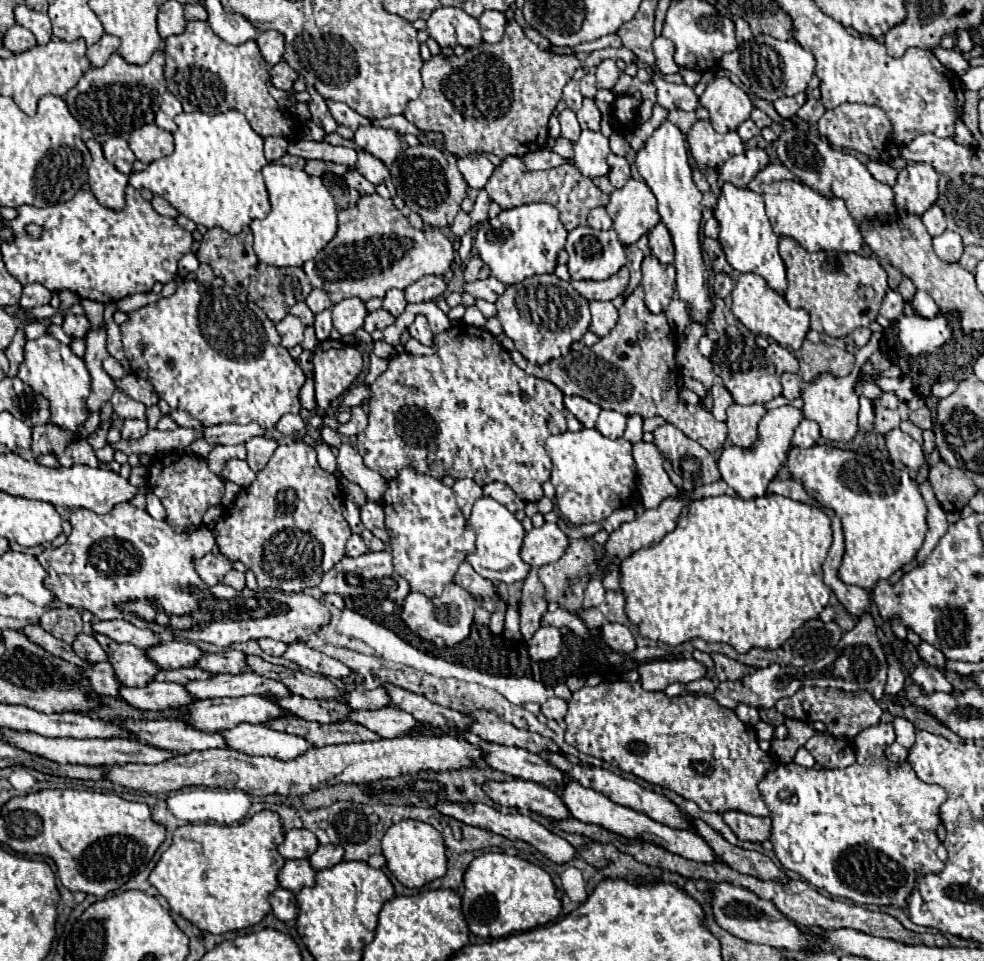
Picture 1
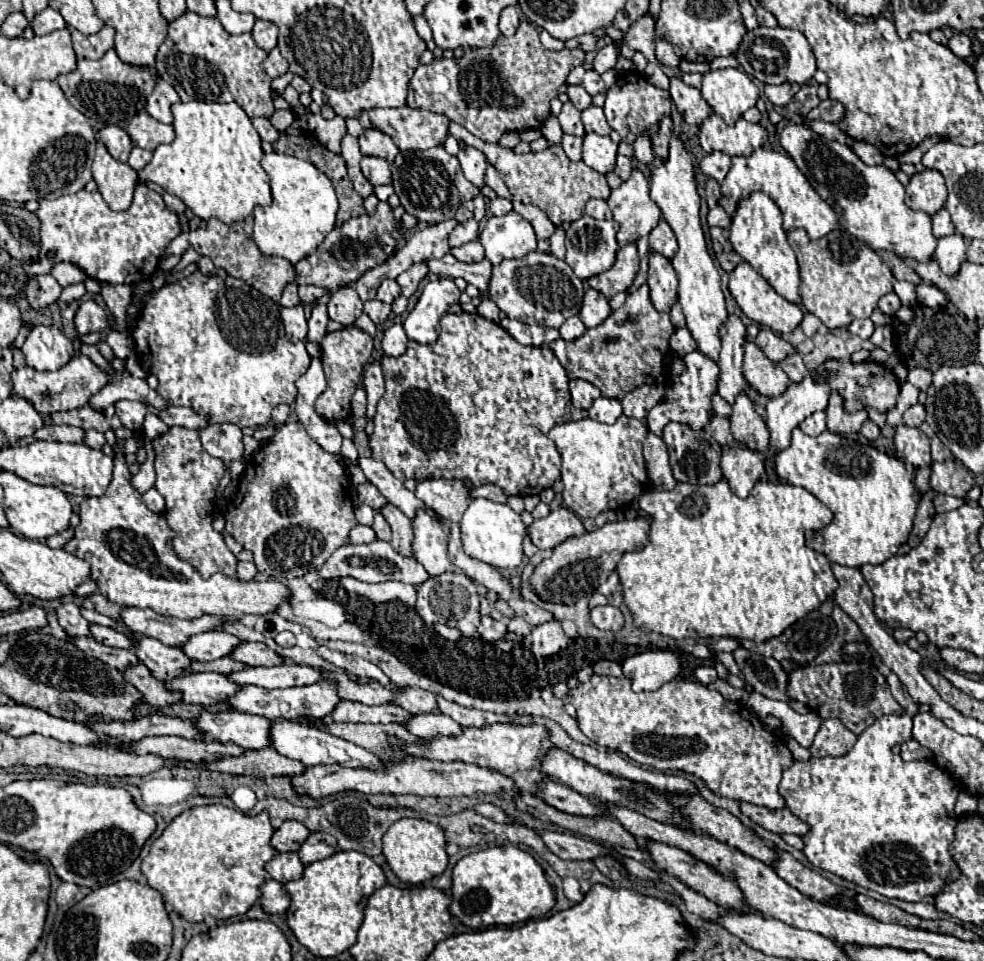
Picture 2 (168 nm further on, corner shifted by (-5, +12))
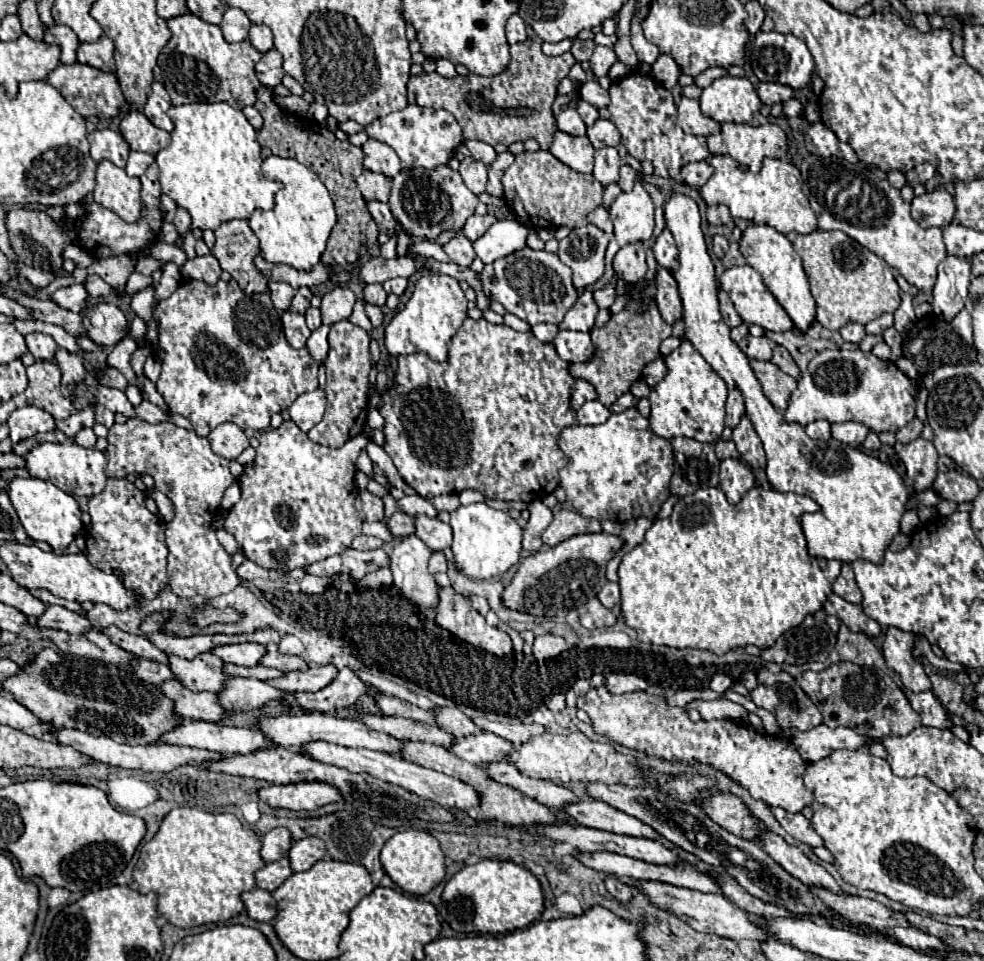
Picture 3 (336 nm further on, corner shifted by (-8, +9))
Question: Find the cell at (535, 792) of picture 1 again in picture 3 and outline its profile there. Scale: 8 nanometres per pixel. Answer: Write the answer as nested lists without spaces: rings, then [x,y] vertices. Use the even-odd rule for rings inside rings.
[[[579,801],[573,805],[567,805],[565,811],[585,827],[601,829],[601,831],[611,831],[611,833],[621,833],[621,835],[631,835],[631,837],[645,837],[645,839],[655,839],[661,841],[663,837],[649,827],[647,823],[603,803],[603,801]]]

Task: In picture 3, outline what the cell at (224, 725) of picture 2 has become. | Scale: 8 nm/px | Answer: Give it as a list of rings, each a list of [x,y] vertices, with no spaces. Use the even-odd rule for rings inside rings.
[[[325,713],[267,717],[267,719],[259,721],[259,729],[267,731],[267,735],[271,735],[271,739],[275,739],[275,743],[279,743],[281,747],[287,747],[287,749],[299,749],[301,745],[311,743],[311,741],[327,741],[327,743],[335,743],[335,745],[341,745],[341,747],[365,747],[365,749],[387,753],[387,755],[401,755],[403,745],[405,745],[405,741],[395,739],[387,733],[379,733],[379,731],[367,727],[361,721],[339,719],[339,717],[325,715]]]

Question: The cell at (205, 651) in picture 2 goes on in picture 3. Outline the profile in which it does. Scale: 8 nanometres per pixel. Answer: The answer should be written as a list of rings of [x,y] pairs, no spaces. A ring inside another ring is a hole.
[[[241,643],[241,645],[215,647],[213,653],[217,657],[221,657],[225,663],[243,665],[243,667],[255,667],[255,665],[259,665],[261,657],[265,655],[265,647],[257,645],[257,643]]]

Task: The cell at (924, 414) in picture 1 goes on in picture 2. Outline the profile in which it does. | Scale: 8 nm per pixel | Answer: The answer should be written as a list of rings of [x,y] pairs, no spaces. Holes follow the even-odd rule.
[[[914,404],[904,412],[904,424],[908,426],[920,426],[926,420],[926,410],[922,404]]]

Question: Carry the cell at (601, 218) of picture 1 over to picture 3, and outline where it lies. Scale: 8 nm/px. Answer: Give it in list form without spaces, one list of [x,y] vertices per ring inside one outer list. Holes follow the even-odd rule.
[[[597,207],[595,211],[591,211],[591,213],[587,215],[587,221],[593,223],[595,227],[599,227],[599,229],[605,231],[605,233],[611,233],[611,231],[613,231],[613,223],[611,223],[609,211],[607,211],[605,207]]]

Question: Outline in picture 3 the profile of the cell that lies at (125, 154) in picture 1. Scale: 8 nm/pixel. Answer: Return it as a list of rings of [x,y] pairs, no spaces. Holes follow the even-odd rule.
[[[95,129],[87,135],[87,139],[91,145],[89,155],[95,159],[95,163],[101,163],[107,159],[117,167],[125,167],[129,157],[129,145],[121,137],[121,133],[111,129]]]

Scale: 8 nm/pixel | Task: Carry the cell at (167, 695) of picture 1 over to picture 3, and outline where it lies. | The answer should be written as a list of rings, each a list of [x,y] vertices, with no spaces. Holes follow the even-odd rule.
[[[233,677],[227,681],[223,693],[219,693],[219,701],[227,711],[257,711],[271,701],[283,703],[291,693],[271,687],[259,679],[243,679]]]

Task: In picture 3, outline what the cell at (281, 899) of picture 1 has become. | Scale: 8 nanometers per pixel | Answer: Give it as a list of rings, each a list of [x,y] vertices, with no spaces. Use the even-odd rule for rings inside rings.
[[[251,889],[241,895],[245,911],[255,921],[271,921],[275,917],[275,901],[271,899],[269,891]]]

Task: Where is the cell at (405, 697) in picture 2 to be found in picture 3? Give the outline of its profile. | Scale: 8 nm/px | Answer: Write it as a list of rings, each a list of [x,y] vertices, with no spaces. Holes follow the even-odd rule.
[[[443,707],[439,711],[435,711],[435,721],[437,725],[455,735],[455,737],[467,737],[467,735],[479,735],[483,733],[483,729],[479,725],[475,725],[465,713],[461,713],[459,709],[449,709],[449,707]]]

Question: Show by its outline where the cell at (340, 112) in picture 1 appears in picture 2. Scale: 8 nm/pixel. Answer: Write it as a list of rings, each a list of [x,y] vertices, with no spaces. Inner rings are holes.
[[[408,106],[404,108],[372,108],[372,110],[362,110],[358,114],[358,120],[364,128],[378,128],[392,136],[398,144],[400,150],[416,150],[416,148],[432,148],[444,142],[448,134],[448,124],[450,120],[446,116],[434,114],[434,112],[424,112],[424,110],[412,110]]]

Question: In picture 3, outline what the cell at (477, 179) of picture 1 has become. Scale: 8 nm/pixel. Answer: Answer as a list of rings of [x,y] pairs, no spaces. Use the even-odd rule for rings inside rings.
[[[467,157],[461,161],[459,165],[459,175],[463,179],[463,183],[475,193],[485,193],[485,185],[487,185],[487,169],[481,161],[473,159],[473,157]]]

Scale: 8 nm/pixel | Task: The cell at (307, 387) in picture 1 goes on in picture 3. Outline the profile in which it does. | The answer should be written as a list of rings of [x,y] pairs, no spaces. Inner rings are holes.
[[[315,389],[315,391],[303,393],[295,399],[293,405],[289,407],[289,415],[297,423],[297,427],[307,433],[315,423],[319,423],[323,419],[325,403],[327,403],[325,401],[325,391]]]

